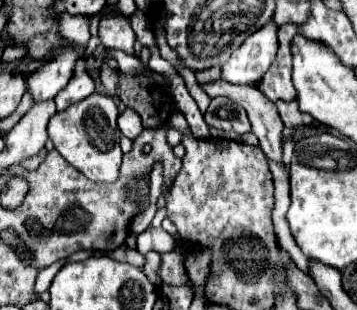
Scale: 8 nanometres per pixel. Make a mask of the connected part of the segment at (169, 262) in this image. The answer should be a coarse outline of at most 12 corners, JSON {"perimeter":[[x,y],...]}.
{"perimeter":[[178,251],[162,255],[160,275],[166,283],[190,281]]}

